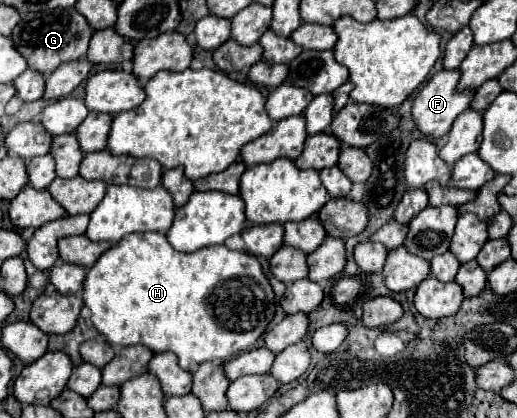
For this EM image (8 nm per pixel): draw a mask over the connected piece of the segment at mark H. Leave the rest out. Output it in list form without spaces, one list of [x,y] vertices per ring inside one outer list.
[[[134,232],[108,248],[86,272],[82,302],[92,312],[94,328],[112,348],[142,344],[154,354],[172,350],[184,370],[192,364],[230,360],[252,348],[264,334],[276,310],[272,286],[256,256],[228,250],[226,246],[206,246],[202,250],[182,254],[168,244],[162,232]]]

